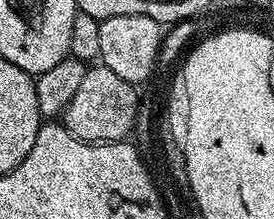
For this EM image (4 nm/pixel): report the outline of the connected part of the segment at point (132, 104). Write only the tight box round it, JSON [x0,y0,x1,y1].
[65,66,139,143]

